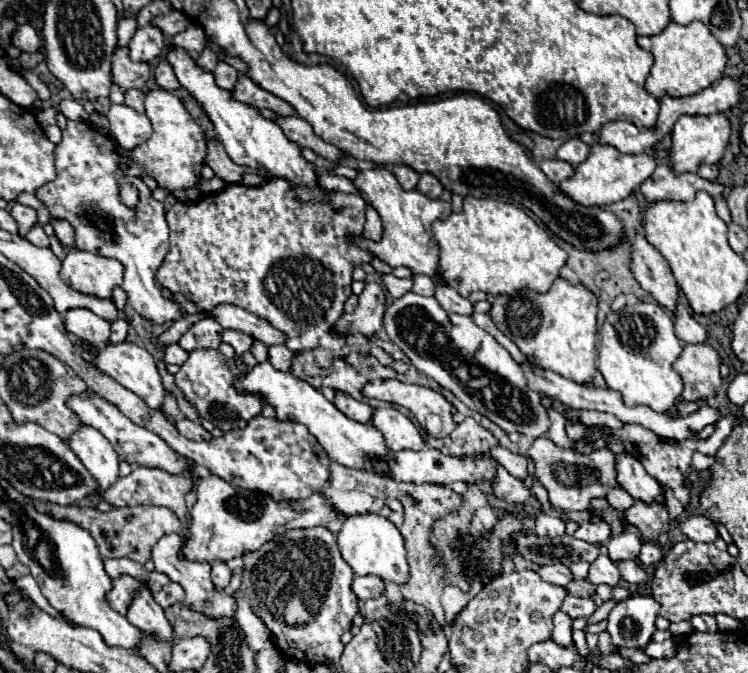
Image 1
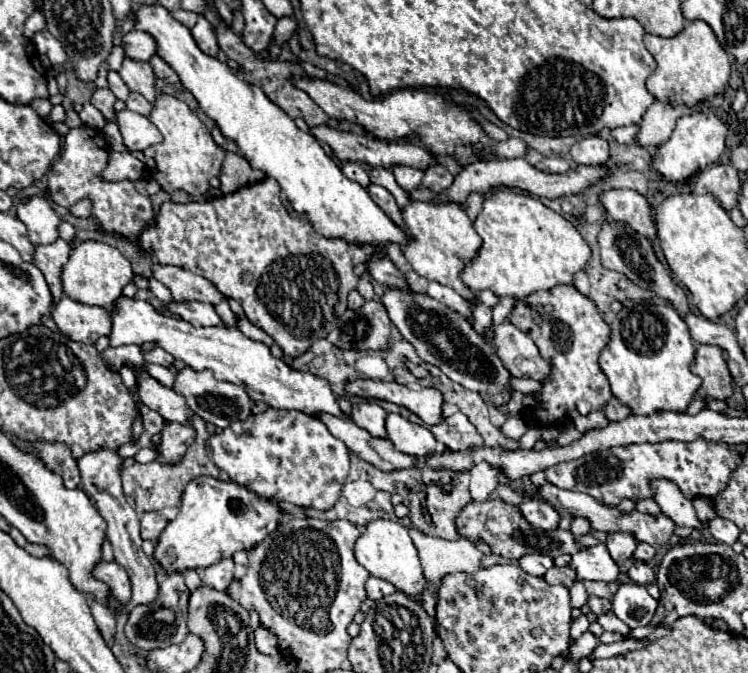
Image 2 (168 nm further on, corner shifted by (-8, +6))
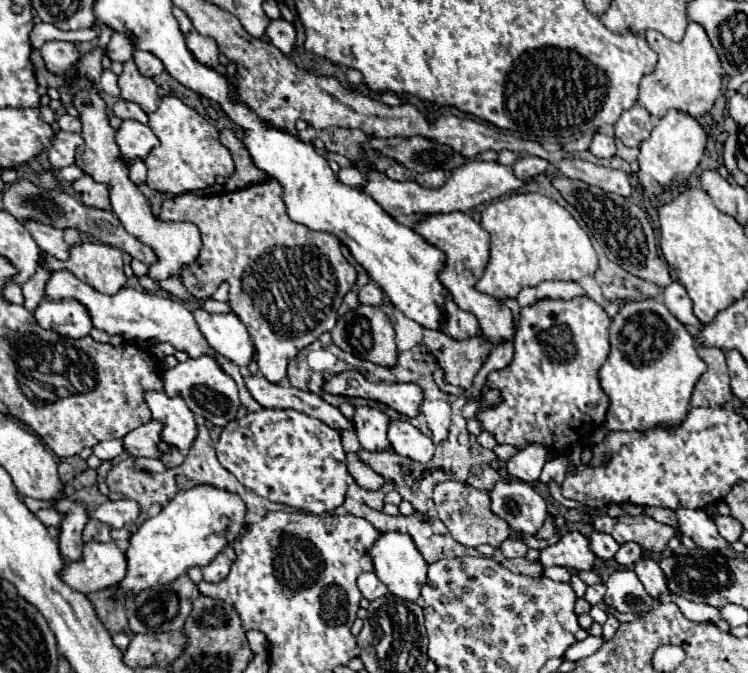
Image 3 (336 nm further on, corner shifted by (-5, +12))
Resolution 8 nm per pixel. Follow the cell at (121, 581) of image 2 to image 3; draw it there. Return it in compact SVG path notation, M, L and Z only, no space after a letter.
M85 542L79 560L65 562L61 580L77 592L95 592L119 584L127 574L125 554L111 542Z

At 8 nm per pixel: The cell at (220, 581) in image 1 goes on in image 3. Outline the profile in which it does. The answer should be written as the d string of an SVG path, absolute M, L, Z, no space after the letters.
M221 552L215 556L215 560L207 566L203 566L203 580L205 582L219 582L223 580L227 574L229 574L229 568L231 568L231 560Z

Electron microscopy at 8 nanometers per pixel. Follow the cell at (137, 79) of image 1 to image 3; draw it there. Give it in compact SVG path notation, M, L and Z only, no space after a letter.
M129 60L123 64L123 72L119 76L119 90L121 90L121 100L135 102L143 108L143 112L151 114L157 108L159 100L159 88L151 78L145 78L137 72L137 66Z

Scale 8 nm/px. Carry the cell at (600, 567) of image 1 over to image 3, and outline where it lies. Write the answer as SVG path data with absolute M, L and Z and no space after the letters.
M567 532L557 544L541 548L537 562L543 566L565 566L581 572L593 568L595 556L589 550L589 538L581 532Z

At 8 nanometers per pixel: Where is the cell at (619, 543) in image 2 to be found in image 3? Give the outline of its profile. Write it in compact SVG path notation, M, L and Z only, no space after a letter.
M593 532L589 536L589 548L591 552L601 558L601 560L609 560L615 556L615 552L619 550L619 544L609 536L609 534L603 534L603 532Z

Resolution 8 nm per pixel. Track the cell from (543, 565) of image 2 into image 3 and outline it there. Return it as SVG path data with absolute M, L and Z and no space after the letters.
M515 538L503 540L503 544L499 548L501 548L501 552L503 552L505 558L517 558L517 556L523 558L527 554L527 546L521 540L515 540Z

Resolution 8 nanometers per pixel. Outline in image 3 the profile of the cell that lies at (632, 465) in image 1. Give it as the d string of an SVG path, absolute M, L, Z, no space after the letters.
M675 510L679 518L679 530L689 536L703 550L727 550L731 544L719 534L713 518L705 510Z

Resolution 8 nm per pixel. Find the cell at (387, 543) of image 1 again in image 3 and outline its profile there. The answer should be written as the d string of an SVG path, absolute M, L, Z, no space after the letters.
M401 532L379 534L379 540L371 548L371 558L375 564L375 574L389 588L391 594L409 602L417 602L421 586L427 582L427 562L423 560L421 552L417 550L409 534L401 534Z

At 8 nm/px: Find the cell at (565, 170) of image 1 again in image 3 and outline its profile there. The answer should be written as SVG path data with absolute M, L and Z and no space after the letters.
M525 156L525 158L517 158L517 162L511 168L513 168L515 176L525 180L525 178L533 178L537 174L543 174L547 170L547 166L549 166L549 162L543 160L543 158Z

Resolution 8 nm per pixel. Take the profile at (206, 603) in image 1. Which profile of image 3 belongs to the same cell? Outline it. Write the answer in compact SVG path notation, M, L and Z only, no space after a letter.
M117 500L117 502L103 502L93 512L91 518L101 520L111 528L123 528L127 522L137 520L139 506L133 500Z

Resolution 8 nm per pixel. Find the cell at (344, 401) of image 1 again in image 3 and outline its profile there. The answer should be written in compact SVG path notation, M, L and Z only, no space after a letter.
M369 406L357 408L355 434L365 450L369 452L387 450L391 446L387 438L387 428L389 428L389 416L385 412L381 412L379 408L369 408Z

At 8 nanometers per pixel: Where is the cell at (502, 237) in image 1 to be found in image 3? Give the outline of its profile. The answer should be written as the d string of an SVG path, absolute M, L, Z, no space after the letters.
M513 194L489 202L481 212L481 226L491 234L491 258L477 290L489 296L517 298L523 288L543 280L579 282L599 268L589 236L565 208L543 194Z

